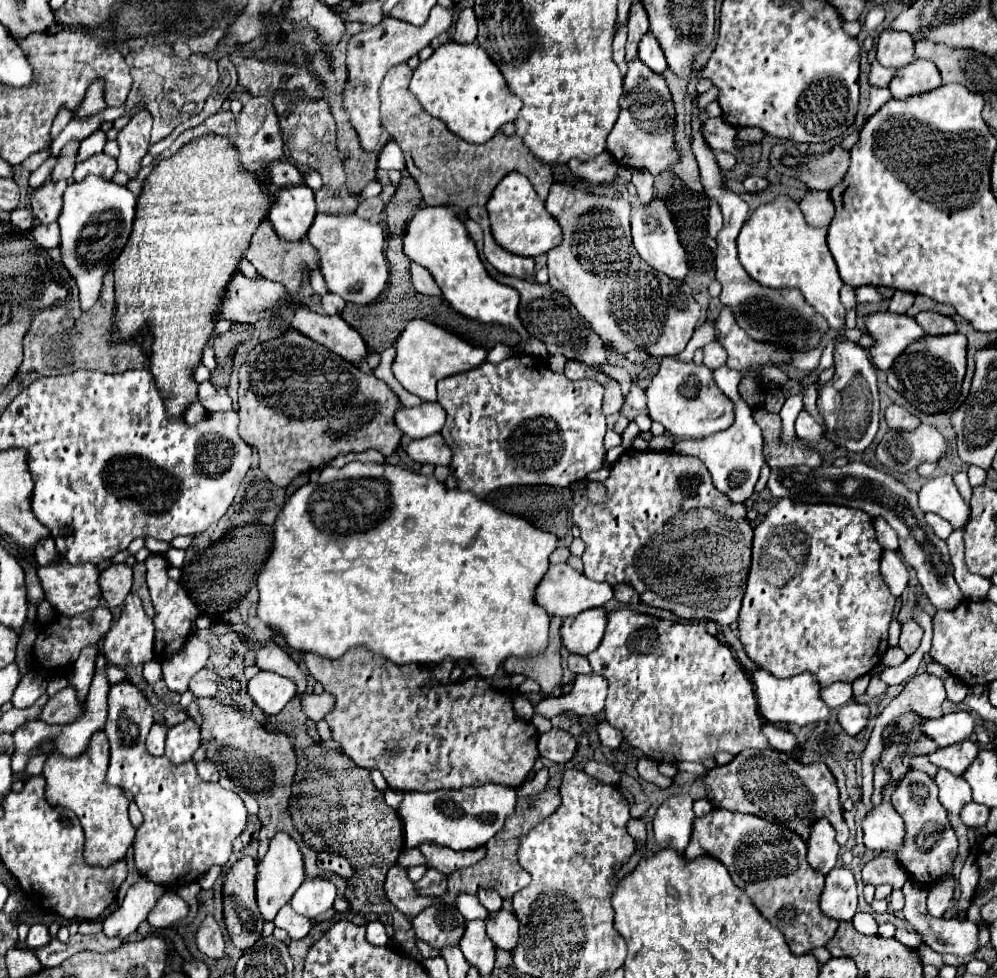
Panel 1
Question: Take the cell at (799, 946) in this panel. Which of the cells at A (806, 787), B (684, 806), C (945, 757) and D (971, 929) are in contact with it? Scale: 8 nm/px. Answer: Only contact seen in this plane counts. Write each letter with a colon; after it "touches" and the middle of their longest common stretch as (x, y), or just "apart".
A: touches (764, 818)
B: touches (691, 834)
C: apart
D: apart

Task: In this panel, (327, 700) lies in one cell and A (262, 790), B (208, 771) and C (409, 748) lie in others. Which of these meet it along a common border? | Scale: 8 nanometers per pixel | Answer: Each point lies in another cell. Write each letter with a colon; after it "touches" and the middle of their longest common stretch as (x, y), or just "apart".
A: apart
B: apart
C: touches (333, 703)

